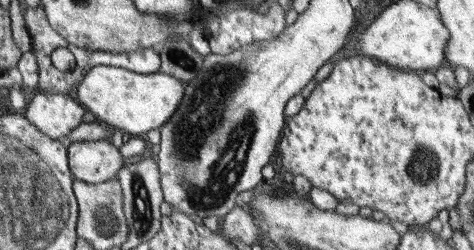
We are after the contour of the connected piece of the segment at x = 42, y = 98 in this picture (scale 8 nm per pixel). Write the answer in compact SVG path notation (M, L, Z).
M39 90L22 113L49 138L60 140L83 123L85 111L73 95L44 94Z

